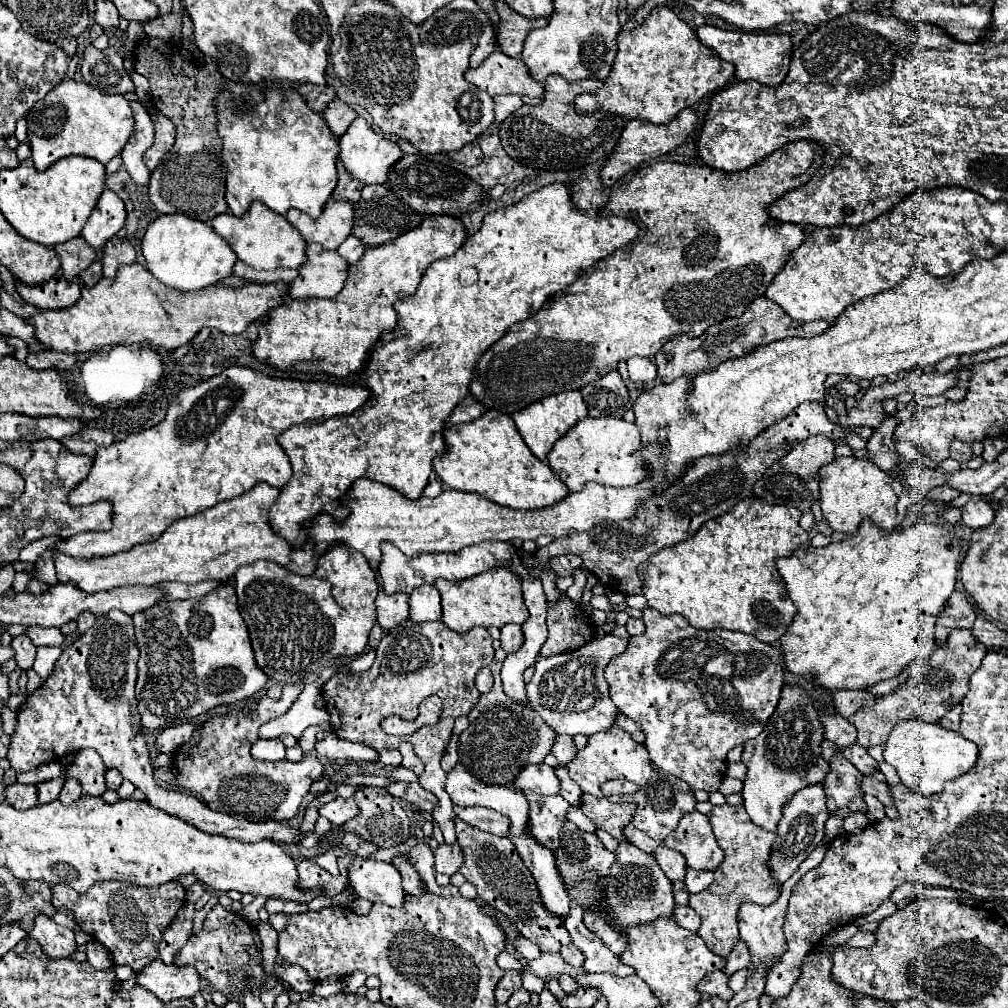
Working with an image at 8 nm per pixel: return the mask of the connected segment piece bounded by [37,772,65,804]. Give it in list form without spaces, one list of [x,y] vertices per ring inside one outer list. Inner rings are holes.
[[[63,772],[59,778],[53,778],[53,780],[47,780],[43,784],[37,784],[37,790],[39,790],[39,804],[47,804],[47,802],[53,802],[59,798],[59,792],[63,788]]]

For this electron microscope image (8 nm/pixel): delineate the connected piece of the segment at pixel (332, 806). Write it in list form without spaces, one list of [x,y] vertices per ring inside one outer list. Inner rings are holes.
[[[335,798],[333,802],[321,806],[319,814],[323,818],[327,818],[333,826],[341,826],[347,820],[355,818],[359,814],[359,808],[357,808],[357,804],[355,804],[353,798]]]

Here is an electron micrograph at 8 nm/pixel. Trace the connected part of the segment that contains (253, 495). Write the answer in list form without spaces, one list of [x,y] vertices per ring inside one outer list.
[[[259,484],[247,494],[233,500],[219,502],[211,510],[203,510],[191,518],[173,522],[157,540],[149,544],[133,546],[129,552],[121,552],[109,558],[69,558],[61,552],[55,554],[55,568],[59,582],[71,582],[85,592],[113,590],[121,586],[155,586],[159,582],[185,582],[199,584],[203,580],[229,580],[235,570],[255,560],[271,560],[281,566],[289,564],[291,546],[277,538],[267,522],[269,508],[275,504],[279,490]]]

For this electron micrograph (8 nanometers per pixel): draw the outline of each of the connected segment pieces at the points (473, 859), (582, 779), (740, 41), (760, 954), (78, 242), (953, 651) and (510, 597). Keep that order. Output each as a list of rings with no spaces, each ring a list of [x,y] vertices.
[[[455,818],[455,828],[457,828],[457,842],[465,852],[465,862],[459,868],[459,872],[467,878],[467,882],[471,882],[477,888],[477,896],[485,904],[501,910],[519,930],[519,934],[535,942],[541,948],[541,952],[559,952],[561,946],[569,946],[571,936],[565,928],[565,920],[549,914],[541,906],[535,880],[531,878],[531,872],[519,858],[519,852],[515,850],[513,842],[509,838],[499,838],[479,828],[473,828],[459,818]]]
[[[611,726],[605,732],[589,736],[589,744],[577,752],[577,756],[567,764],[567,768],[569,768],[569,776],[581,786],[581,790],[585,794],[593,794],[597,798],[603,796],[601,786],[607,780],[623,778],[623,780],[639,784],[641,790],[635,794],[629,794],[629,800],[639,806],[637,814],[633,816],[633,826],[643,830],[645,834],[649,834],[653,840],[659,840],[659,842],[663,842],[677,828],[683,814],[693,812],[695,804],[697,804],[687,782],[659,770],[651,762],[647,748],[643,744],[637,744],[619,726]]]
[[[705,24],[697,30],[697,36],[699,36],[701,44],[715,50],[719,58],[735,64],[737,80],[755,80],[763,86],[779,86],[789,72],[789,62],[791,62],[791,52],[793,52],[789,34],[733,32],[733,30],[721,30],[721,28]]]
[[[821,841],[814,851],[800,864],[798,870],[783,884],[781,887],[780,897],[771,906],[757,906],[757,904],[743,904],[739,908],[739,936],[741,940],[747,944],[749,954],[751,954],[751,970],[763,968],[765,974],[771,966],[775,966],[775,962],[779,962],[779,958],[785,954],[787,950],[787,942],[783,936],[783,920],[785,920],[785,910],[788,907],[788,901],[791,896],[793,886],[801,879],[803,874],[815,868],[825,857],[827,846]]]
[[[75,236],[73,240],[55,246],[55,252],[61,258],[63,276],[67,280],[79,276],[97,258],[95,250],[91,250],[91,246],[87,246],[87,242],[83,242],[83,236]]]
[[[953,630],[947,636],[947,642],[939,646],[931,658],[909,668],[909,678],[895,692],[875,698],[873,706],[863,706],[849,718],[849,722],[857,728],[857,742],[865,748],[875,744],[885,746],[891,730],[901,720],[915,718],[937,724],[943,714],[951,710],[951,706],[957,706],[963,700],[963,694],[969,688],[969,678],[981,666],[985,654],[987,648],[971,634],[971,630]]]
[[[495,568],[457,582],[439,578],[435,580],[435,588],[441,592],[441,604],[443,604],[441,620],[447,628],[455,632],[467,632],[473,626],[501,628],[503,624],[509,624],[509,622],[523,624],[529,618],[529,612],[521,594],[521,580],[505,568]]]

